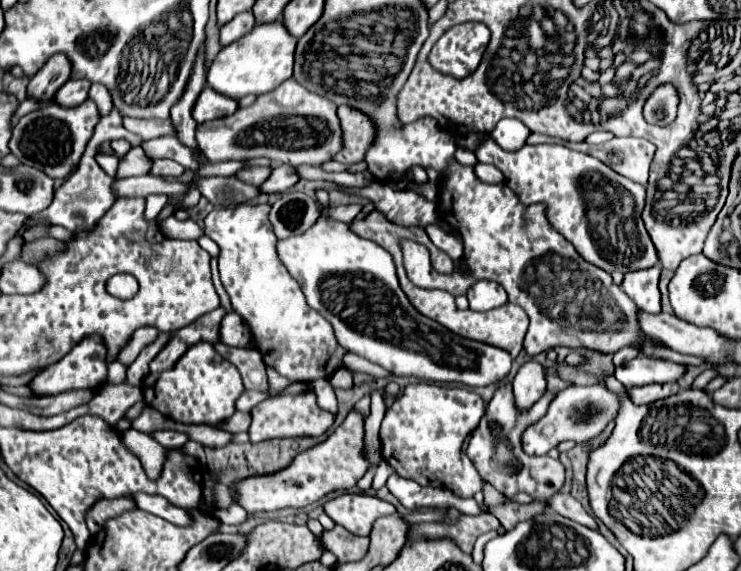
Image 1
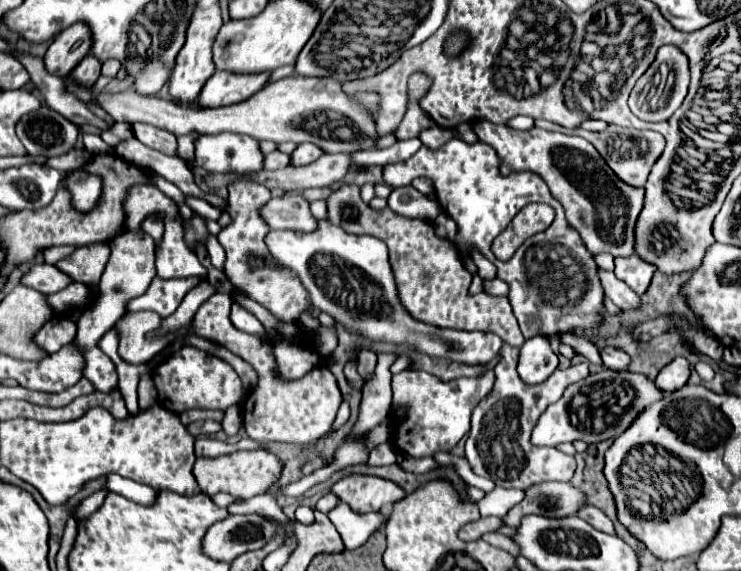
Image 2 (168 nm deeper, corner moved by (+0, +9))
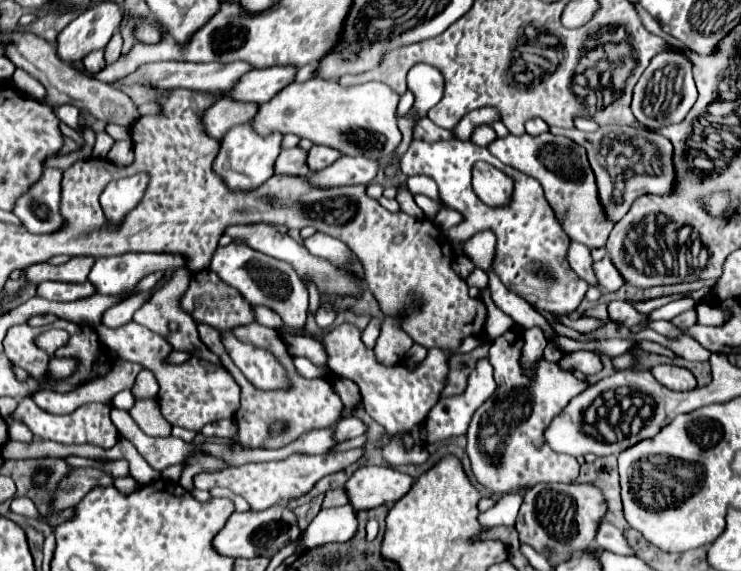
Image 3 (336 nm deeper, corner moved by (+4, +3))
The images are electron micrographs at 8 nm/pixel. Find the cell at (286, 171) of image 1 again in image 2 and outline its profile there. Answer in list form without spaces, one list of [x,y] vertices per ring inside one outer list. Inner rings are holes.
[[[299,144],[297,150],[291,154],[291,164],[293,166],[307,166],[311,162],[315,162],[319,156],[323,156],[325,152],[319,146],[313,144]]]

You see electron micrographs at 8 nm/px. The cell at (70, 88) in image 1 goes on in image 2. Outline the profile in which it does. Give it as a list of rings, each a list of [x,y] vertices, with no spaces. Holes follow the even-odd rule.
[[[87,54],[77,64],[77,68],[71,72],[71,76],[81,86],[93,86],[97,82],[97,78],[101,76],[101,62],[97,58],[93,58],[93,54]]]

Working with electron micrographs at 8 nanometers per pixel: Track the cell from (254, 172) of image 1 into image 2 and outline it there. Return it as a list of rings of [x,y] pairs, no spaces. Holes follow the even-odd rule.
[[[271,152],[265,156],[265,170],[277,170],[277,168],[285,168],[289,166],[289,154],[285,152]]]

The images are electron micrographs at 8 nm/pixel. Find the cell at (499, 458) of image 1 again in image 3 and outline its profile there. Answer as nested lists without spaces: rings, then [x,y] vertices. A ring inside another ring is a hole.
[[[507,330],[503,336],[493,340],[489,348],[489,362],[495,368],[497,390],[475,410],[467,430],[467,456],[471,460],[473,476],[493,494],[525,492],[541,482],[569,484],[575,482],[579,474],[577,460],[569,454],[553,452],[543,440],[543,430],[573,396],[587,388],[587,382],[547,360],[537,366],[537,380],[531,382],[517,364],[521,336],[521,332]]]

